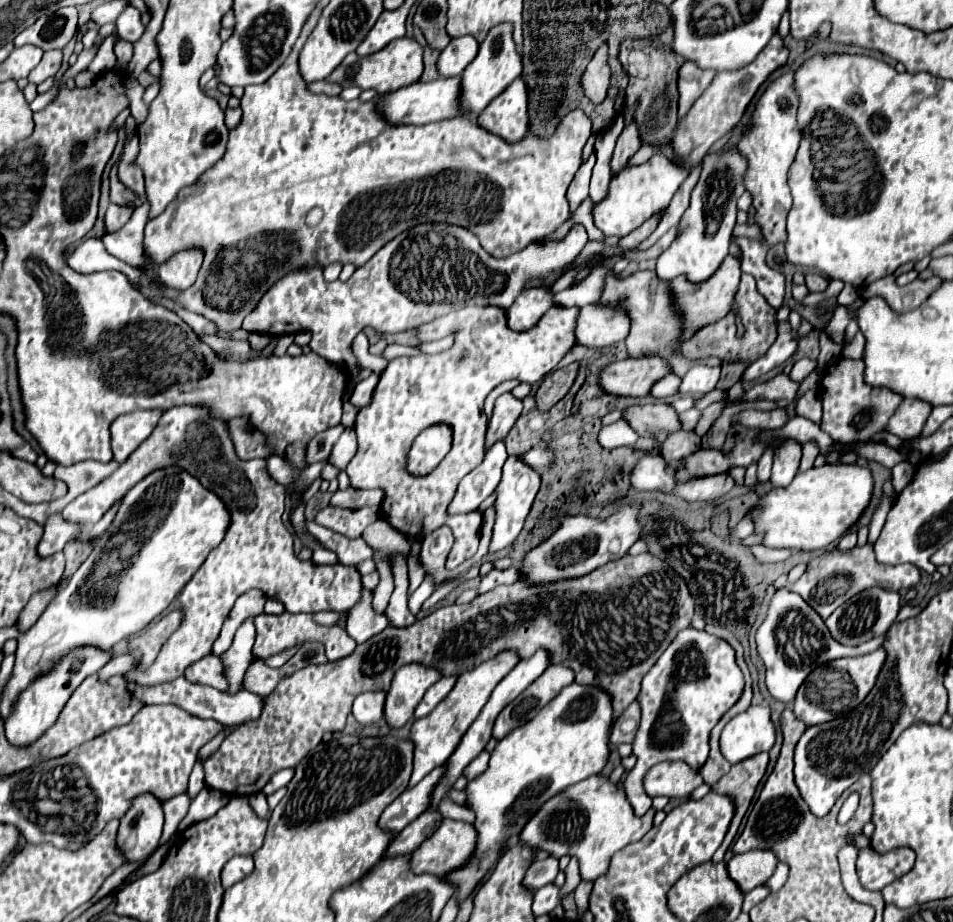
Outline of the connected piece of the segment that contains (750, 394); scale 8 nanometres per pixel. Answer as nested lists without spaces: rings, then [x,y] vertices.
[[[779,373],[769,381],[755,383],[753,388],[743,395],[743,402],[766,399],[775,401],[779,407],[787,407],[793,401],[797,389],[799,389],[799,383],[795,383],[787,375]]]

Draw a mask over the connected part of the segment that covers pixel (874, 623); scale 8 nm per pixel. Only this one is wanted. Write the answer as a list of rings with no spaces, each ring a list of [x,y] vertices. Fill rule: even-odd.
[[[871,587],[871,589],[857,593],[855,597],[845,601],[841,607],[837,607],[825,619],[825,625],[831,631],[831,635],[835,637],[835,641],[839,641],[843,645],[861,645],[873,637],[883,637],[887,633],[889,625],[895,621],[899,609],[901,609],[899,593],[881,589],[881,587]]]

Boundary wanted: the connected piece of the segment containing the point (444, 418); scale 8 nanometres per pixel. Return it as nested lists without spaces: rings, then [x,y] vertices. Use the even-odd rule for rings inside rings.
[[[485,305],[485,307],[467,307],[459,309],[455,313],[443,315],[435,321],[429,321],[421,327],[417,327],[417,335],[421,341],[431,341],[431,339],[441,339],[445,335],[455,335],[455,345],[439,355],[415,355],[415,357],[397,357],[389,361],[387,369],[381,373],[381,379],[373,391],[371,403],[365,405],[357,413],[355,421],[355,431],[357,431],[357,453],[347,465],[347,475],[351,479],[351,487],[355,489],[375,489],[381,487],[385,489],[385,501],[383,501],[383,517],[387,521],[405,521],[405,535],[411,537],[425,537],[433,529],[441,525],[449,525],[455,535],[453,549],[447,557],[447,569],[459,567],[463,561],[471,559],[477,553],[479,545],[479,529],[481,529],[481,513],[473,511],[467,515],[457,515],[449,517],[447,515],[447,505],[451,503],[455,489],[459,481],[473,471],[485,455],[483,443],[485,443],[485,429],[487,429],[487,417],[483,411],[485,397],[503,381],[507,379],[521,379],[525,383],[537,383],[541,381],[555,365],[563,359],[563,355],[573,347],[575,343],[575,325],[579,317],[579,307],[563,307],[563,305],[553,305],[535,327],[529,331],[513,331],[507,325],[507,315],[505,309],[495,307],[495,305]],[[433,423],[447,423],[453,429],[453,447],[445,455],[445,459],[425,477],[413,477],[407,471],[407,453],[411,449],[411,443],[415,437],[425,429],[431,427]]]

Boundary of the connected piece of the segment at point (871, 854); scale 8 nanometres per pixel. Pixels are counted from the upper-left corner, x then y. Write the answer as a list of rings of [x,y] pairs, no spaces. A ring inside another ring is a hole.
[[[871,845],[859,851],[857,859],[857,873],[867,889],[883,889],[891,881],[905,875],[915,863],[913,849],[897,847],[887,853],[877,853]]]

